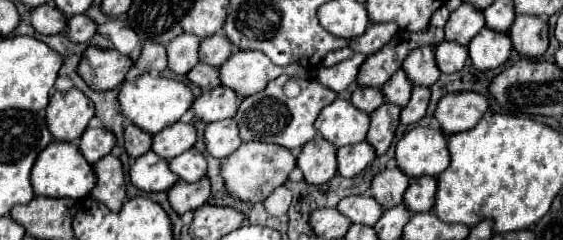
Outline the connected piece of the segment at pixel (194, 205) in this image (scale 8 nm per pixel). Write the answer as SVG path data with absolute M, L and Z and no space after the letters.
M203 176L193 184L177 182L169 190L169 202L177 214L185 214L187 210L197 210L209 200L209 196L211 196L211 182L207 176Z

